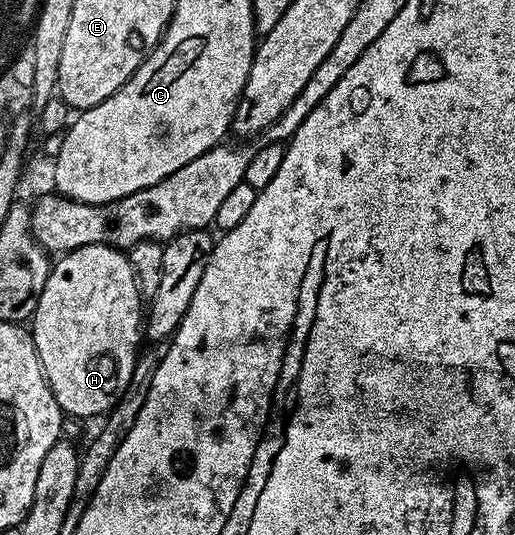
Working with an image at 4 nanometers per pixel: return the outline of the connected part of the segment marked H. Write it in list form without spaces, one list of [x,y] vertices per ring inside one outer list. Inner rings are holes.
[[[83,246],[57,257],[51,267],[45,287],[42,288],[40,298],[37,300],[34,313],[35,320],[36,326],[31,327],[32,343],[36,346],[36,351],[40,357],[40,367],[44,369],[44,379],[48,381],[48,387],[52,390],[54,400],[58,400],[61,410],[69,419],[87,420],[107,415],[112,407],[119,402],[121,394],[128,389],[128,382],[132,379],[133,374],[137,373],[136,353],[140,350],[140,338],[142,342],[142,299],[134,276],[134,268],[130,264],[127,253],[123,250],[117,250],[114,246]]]

